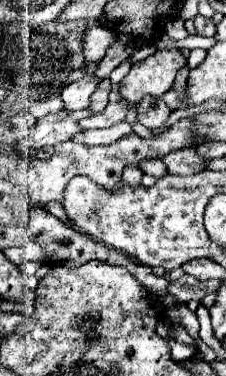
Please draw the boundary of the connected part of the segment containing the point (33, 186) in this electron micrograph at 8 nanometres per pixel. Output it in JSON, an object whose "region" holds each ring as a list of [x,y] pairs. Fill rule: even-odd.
{"region":[[[181,119],[169,131],[159,133],[153,139],[143,139],[143,137],[131,133],[131,135],[125,135],[125,137],[121,137],[119,141],[115,141],[111,145],[97,145],[97,147],[87,147],[87,145],[73,143],[73,141],[59,143],[59,145],[55,145],[55,153],[49,159],[45,159],[45,161],[35,159],[31,163],[31,167],[25,171],[25,175],[23,175],[25,195],[31,203],[35,203],[37,207],[43,207],[43,209],[49,201],[59,201],[61,203],[63,201],[63,189],[75,175],[87,175],[95,183],[99,183],[107,189],[115,189],[121,181],[121,173],[123,173],[123,167],[127,163],[139,163],[143,159],[155,159],[155,157],[161,159],[171,151],[187,147],[193,137],[195,137],[193,121],[191,119]]]}

